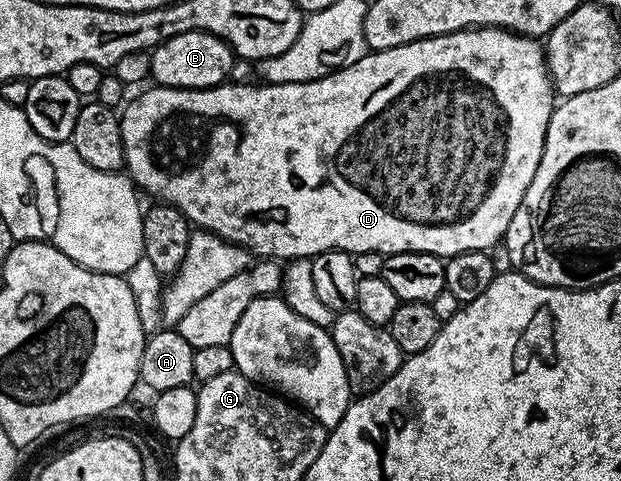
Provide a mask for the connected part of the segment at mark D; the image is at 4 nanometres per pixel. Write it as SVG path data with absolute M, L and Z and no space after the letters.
M470 27L466 31L451 31L445 35L435 35L429 39L419 39L406 45L398 45L394 49L385 51L372 51L364 55L354 65L343 67L337 71L331 71L326 77L306 81L305 83L266 83L257 82L257 87L252 83L232 83L225 81L218 87L162 87L152 85L149 91L144 91L132 104L129 102L123 108L119 116L120 121L120 144L124 146L124 167L127 174L137 188L145 195L153 195L153 200L161 204L177 207L183 215L188 218L189 224L200 229L213 231L218 237L226 241L236 243L240 247L245 247L249 253L256 257L275 257L280 261L291 261L295 259L305 259L315 257L324 251L346 251L353 256L361 255L367 251L376 251L380 255L397 255L403 251L421 251L431 255L441 257L451 257L458 253L467 251L488 251L503 240L504 234L508 232L510 221L522 205L522 197L526 189L530 189L530 181L534 181L534 173L538 173L538 161L542 161L544 152L544 138L548 132L548 122L552 116L554 106L554 90L552 80L549 78L548 67L545 63L545 48L541 46L535 38L518 35L515 31L506 31L502 27Z

